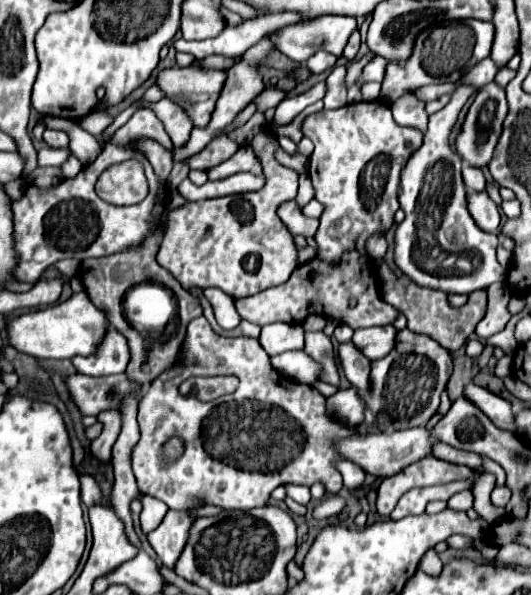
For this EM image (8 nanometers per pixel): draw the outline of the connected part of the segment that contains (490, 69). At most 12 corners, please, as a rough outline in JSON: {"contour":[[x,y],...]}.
{"contour":[[487,57],[457,81],[479,87],[491,83],[499,67]]}

